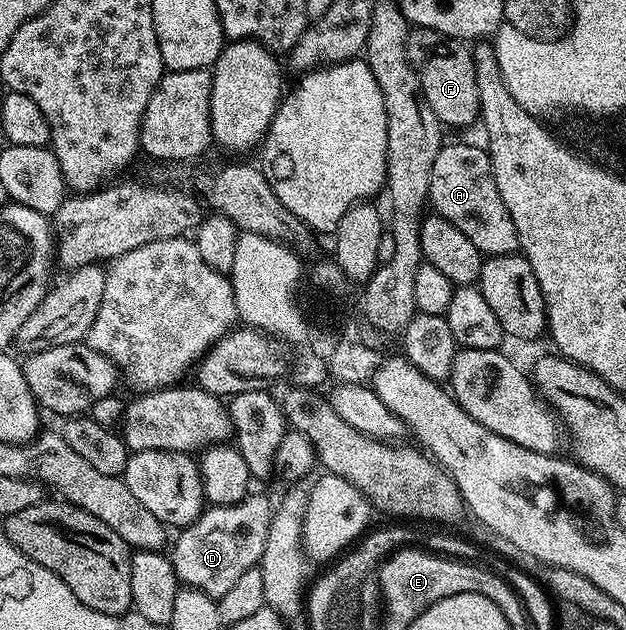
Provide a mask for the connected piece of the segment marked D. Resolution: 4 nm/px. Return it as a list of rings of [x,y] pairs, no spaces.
[[[249,495],[232,505],[213,505],[204,508],[203,514],[191,525],[178,530],[179,538],[169,549],[175,574],[184,586],[205,591],[205,595],[219,598],[233,587],[234,581],[245,571],[256,568],[265,551],[269,523],[273,512],[272,502],[263,497]]]

